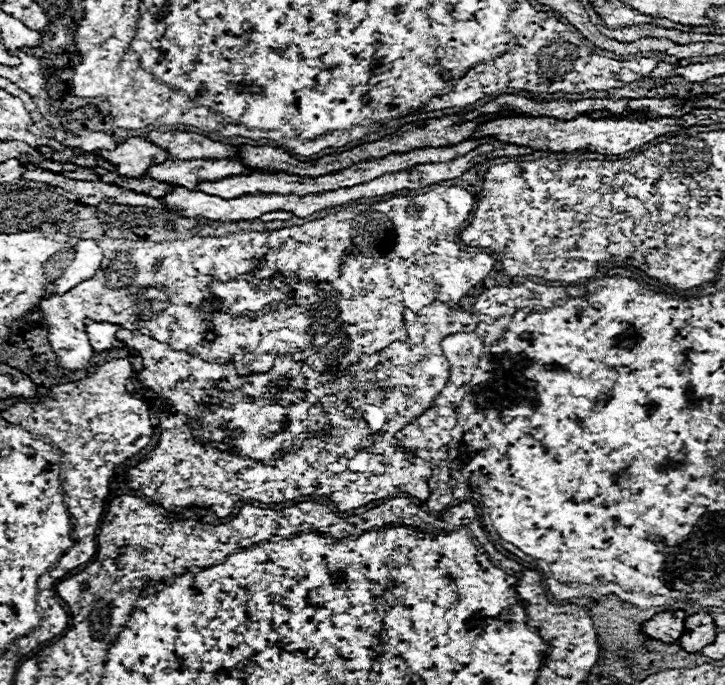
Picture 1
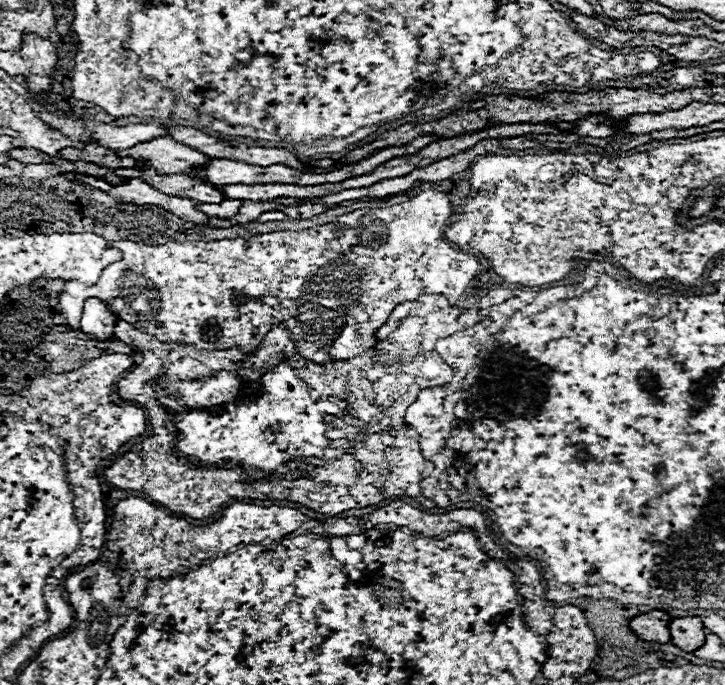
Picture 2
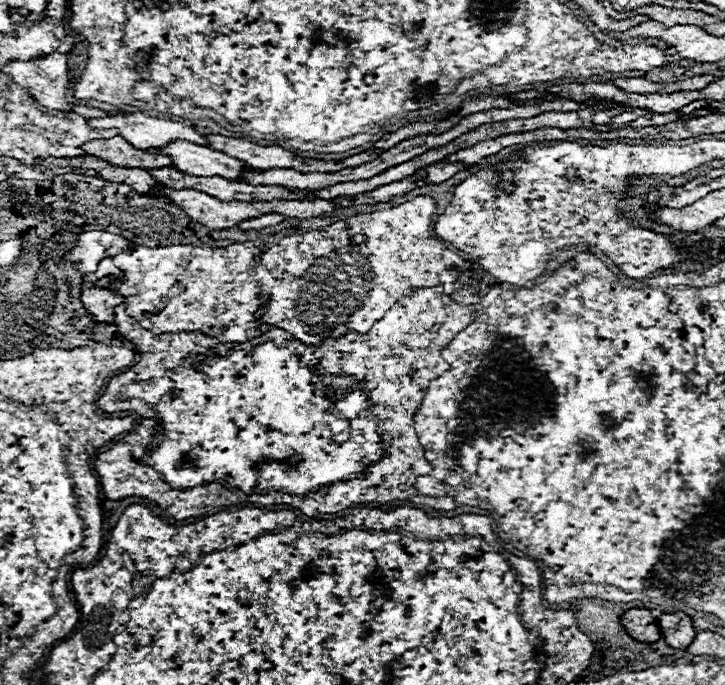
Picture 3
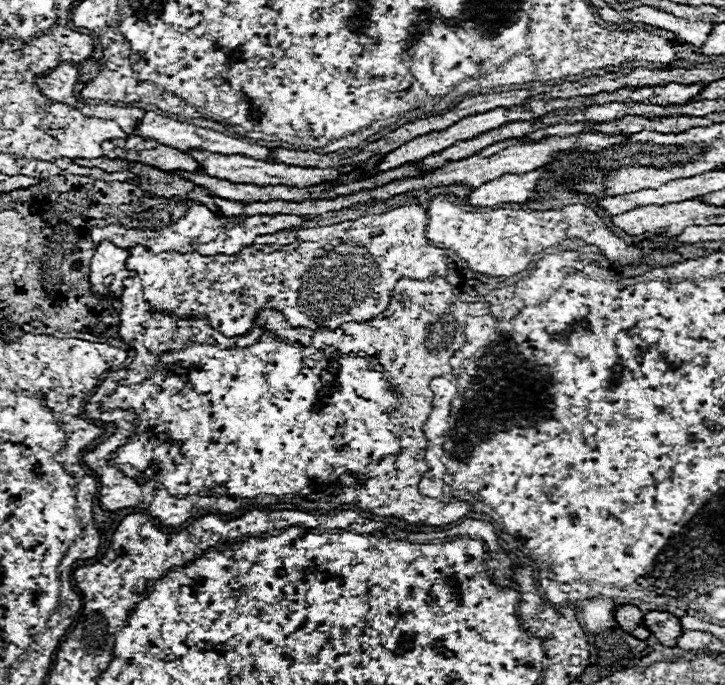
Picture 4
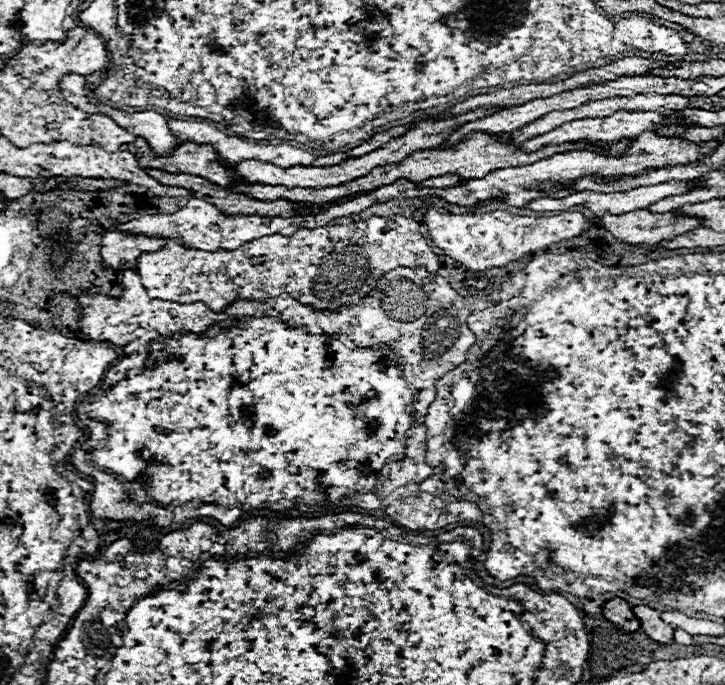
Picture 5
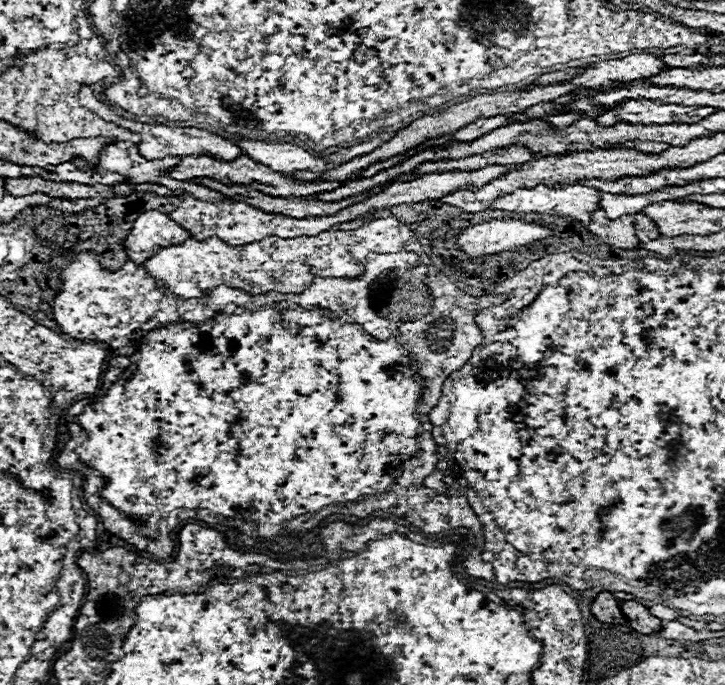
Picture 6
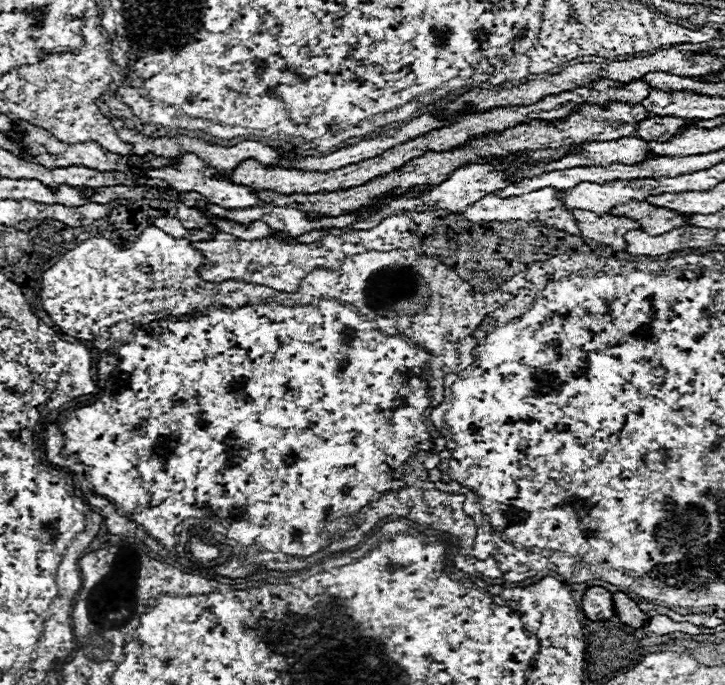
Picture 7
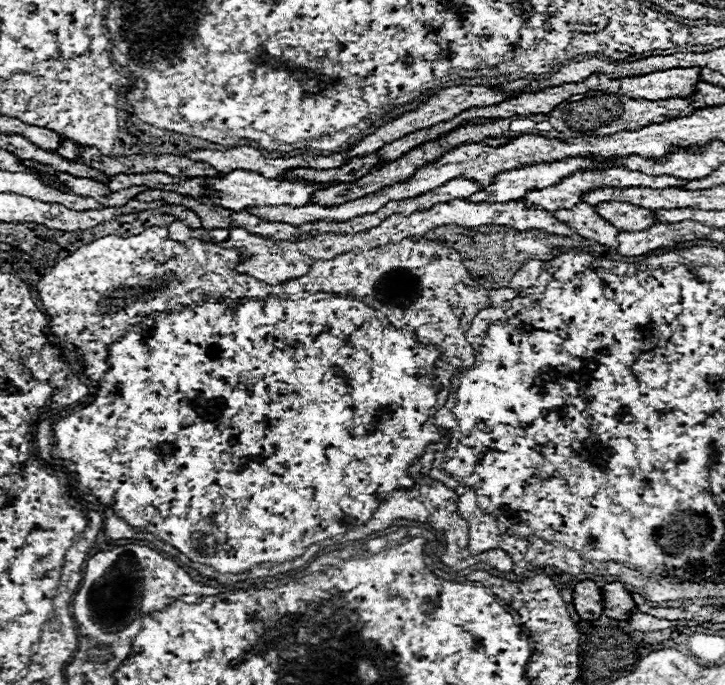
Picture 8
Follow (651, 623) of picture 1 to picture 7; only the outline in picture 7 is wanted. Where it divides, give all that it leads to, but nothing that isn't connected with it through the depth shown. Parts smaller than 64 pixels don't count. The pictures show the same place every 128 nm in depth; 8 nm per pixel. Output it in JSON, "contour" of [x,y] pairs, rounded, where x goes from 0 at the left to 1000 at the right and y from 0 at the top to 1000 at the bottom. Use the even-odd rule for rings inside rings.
{"contour":[[[817,855],[808,861],[803,873],[803,891],[806,896],[825,908],[825,905],[841,905],[847,899],[847,885],[844,885],[844,867],[828,855]]]}

